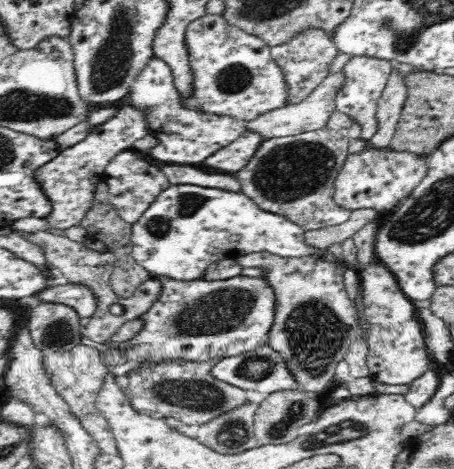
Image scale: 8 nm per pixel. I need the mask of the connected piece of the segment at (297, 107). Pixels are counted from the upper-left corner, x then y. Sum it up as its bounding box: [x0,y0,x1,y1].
[244,70,345,139]

